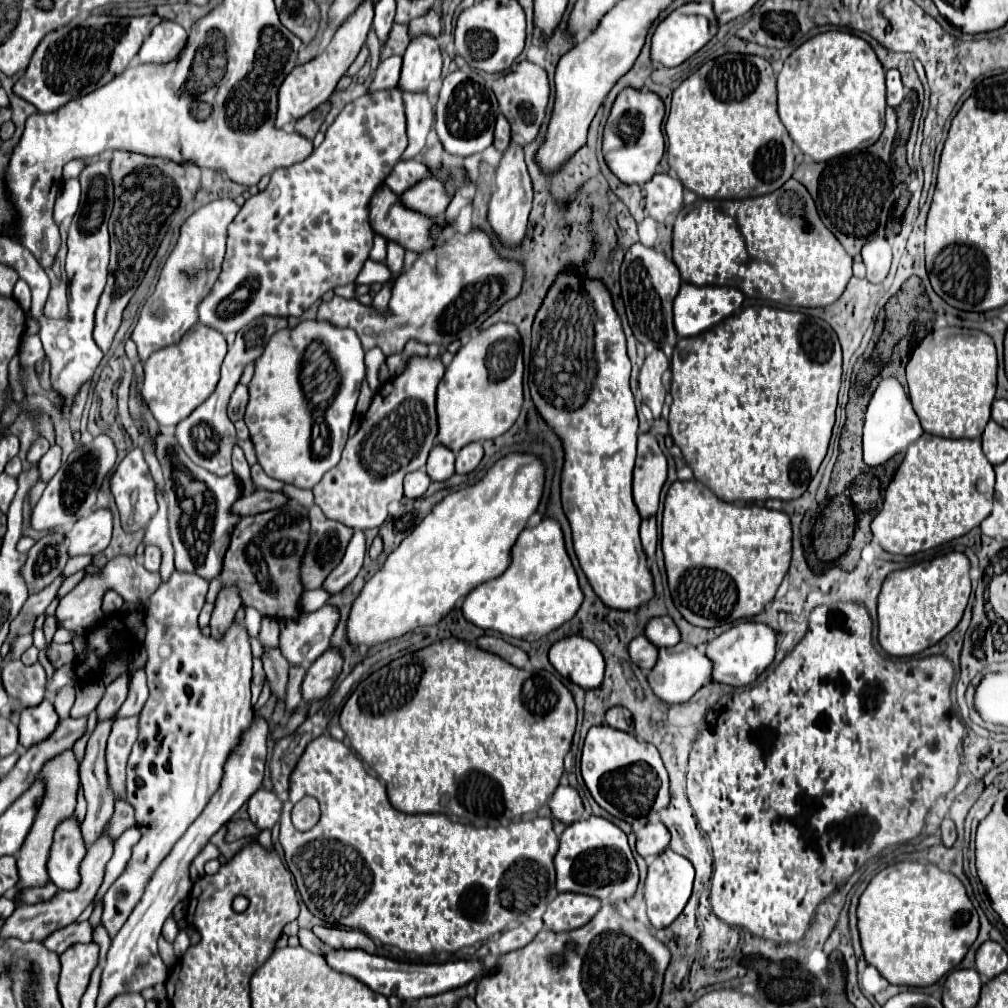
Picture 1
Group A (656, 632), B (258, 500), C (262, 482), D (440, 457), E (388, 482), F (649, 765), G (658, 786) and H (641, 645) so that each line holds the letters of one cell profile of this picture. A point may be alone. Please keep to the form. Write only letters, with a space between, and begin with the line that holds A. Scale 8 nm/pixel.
A
B
C
D
E
F G
H

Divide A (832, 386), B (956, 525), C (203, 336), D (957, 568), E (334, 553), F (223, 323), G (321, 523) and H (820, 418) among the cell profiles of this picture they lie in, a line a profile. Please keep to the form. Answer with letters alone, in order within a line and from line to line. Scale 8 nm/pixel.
A H
B
C
D
E G
F

